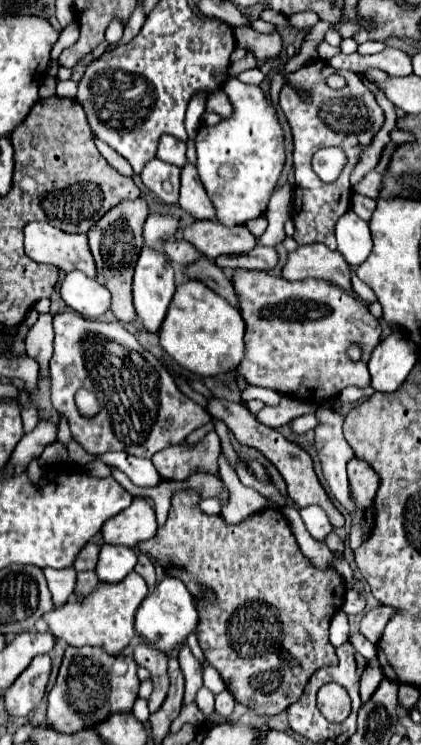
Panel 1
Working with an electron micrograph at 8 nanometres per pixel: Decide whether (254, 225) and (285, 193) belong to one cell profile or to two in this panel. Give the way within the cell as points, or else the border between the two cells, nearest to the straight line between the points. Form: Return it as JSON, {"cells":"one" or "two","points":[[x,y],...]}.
{"cells":"two","points":[[258,238],[266,231],[268,227],[268,219],[265,214]]}

